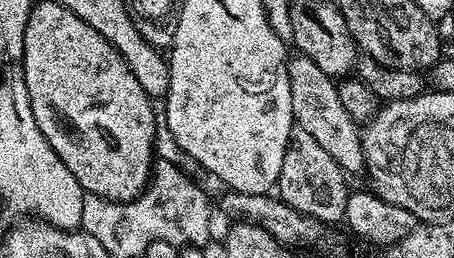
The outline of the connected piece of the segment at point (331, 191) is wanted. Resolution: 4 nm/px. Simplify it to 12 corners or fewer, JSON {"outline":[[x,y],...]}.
{"outline":[[292,128],[279,199],[335,226],[348,177],[325,146]]}

